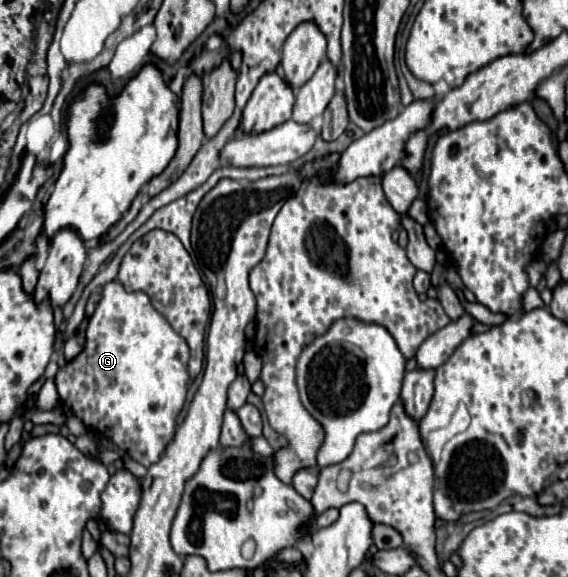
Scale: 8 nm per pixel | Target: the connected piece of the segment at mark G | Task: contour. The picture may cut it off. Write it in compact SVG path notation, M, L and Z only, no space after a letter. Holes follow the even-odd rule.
M113 280L103 286L101 294L103 298L89 318L83 348L73 360L67 360L59 368L55 376L55 386L67 416L79 418L91 434L99 438L109 438L131 460L149 468L151 464L159 462L165 448L171 444L177 430L177 416L185 406L191 378L187 368L189 346L171 328L163 314L153 308L145 292L127 292L119 280ZM117 318L123 322L121 328L115 324Z

